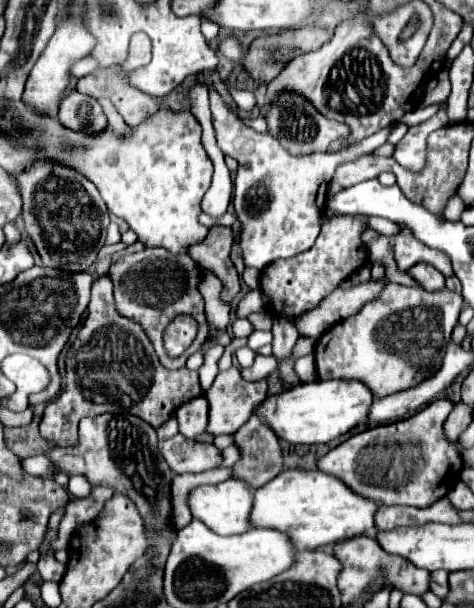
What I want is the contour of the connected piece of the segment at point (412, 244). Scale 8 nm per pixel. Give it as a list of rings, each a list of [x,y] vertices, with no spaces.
[[[398,225],[398,233],[394,235],[394,251],[396,251],[396,263],[400,269],[410,269],[412,265],[424,261],[434,265],[444,277],[452,277],[452,263],[444,255],[444,251],[432,249],[424,245],[406,225]]]

